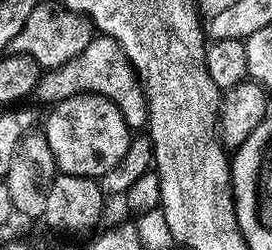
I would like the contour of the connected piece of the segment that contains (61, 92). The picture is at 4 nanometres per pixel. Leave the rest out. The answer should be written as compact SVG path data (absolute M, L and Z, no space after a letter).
M94 35L93 41L82 52L75 54L75 58L58 68L48 69L37 84L35 96L45 106L52 106L84 92L94 92L115 102L130 129L144 129L149 123L149 105L145 102L145 89L138 79L137 70L119 42L109 36Z

